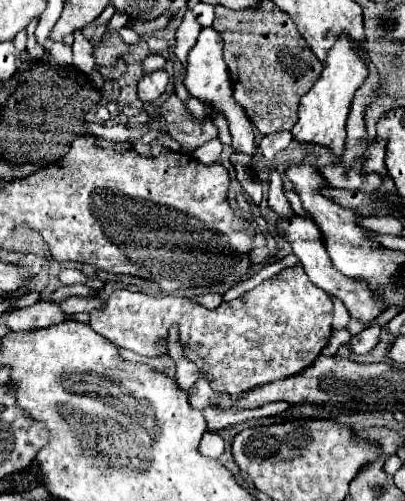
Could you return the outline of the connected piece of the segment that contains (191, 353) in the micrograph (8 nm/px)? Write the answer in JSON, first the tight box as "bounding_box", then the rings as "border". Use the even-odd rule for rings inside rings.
{"bounding_box":[90,265,332,395],"border":[[[300,265],[282,269],[278,275],[266,279],[252,291],[240,295],[238,299],[224,301],[218,309],[206,309],[196,305],[184,297],[174,295],[148,295],[130,289],[116,289],[102,309],[90,313],[90,325],[100,335],[116,341],[116,345],[130,349],[138,355],[150,357],[150,339],[166,337],[172,325],[180,327],[180,343],[184,347],[184,355],[196,363],[202,377],[212,385],[214,391],[228,391],[230,395],[240,395],[256,385],[272,383],[276,379],[284,379],[306,369],[328,345],[332,335],[332,301],[330,297],[314,287]]]}

